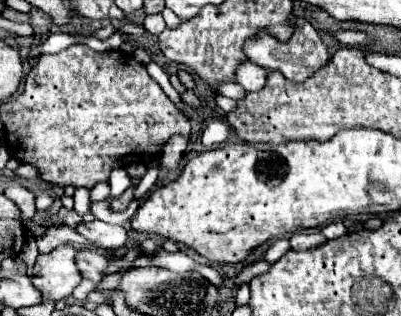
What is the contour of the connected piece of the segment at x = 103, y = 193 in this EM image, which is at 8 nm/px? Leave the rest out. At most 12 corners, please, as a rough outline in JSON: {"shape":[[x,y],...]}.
{"shape":[[98,182],[90,190],[92,200],[106,200],[110,196],[110,184]]}

